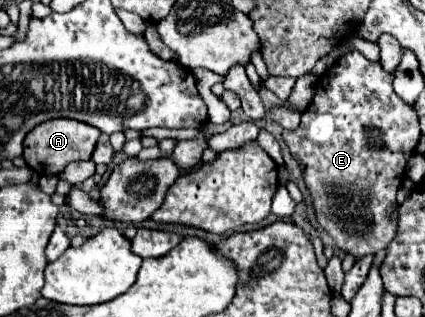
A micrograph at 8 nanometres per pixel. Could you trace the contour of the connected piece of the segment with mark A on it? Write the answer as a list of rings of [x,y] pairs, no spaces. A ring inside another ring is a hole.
[[[68,118],[48,120],[48,122],[38,124],[34,130],[30,130],[30,134],[26,134],[22,158],[26,160],[28,168],[34,170],[38,176],[60,174],[70,162],[90,160],[94,146],[98,142],[98,136],[100,136],[98,128],[78,122],[78,120],[68,120]]]

